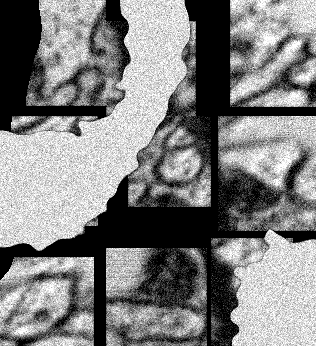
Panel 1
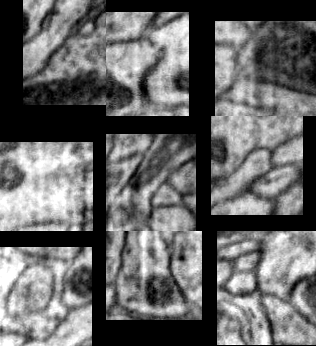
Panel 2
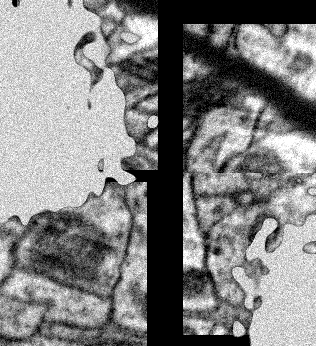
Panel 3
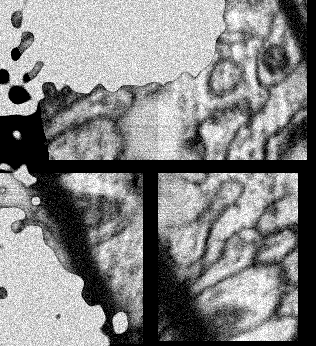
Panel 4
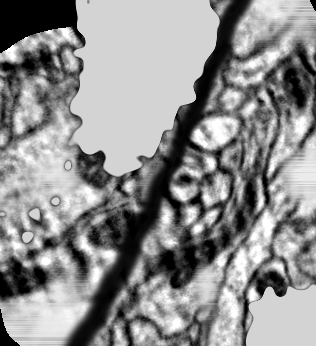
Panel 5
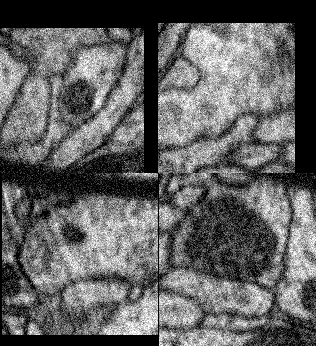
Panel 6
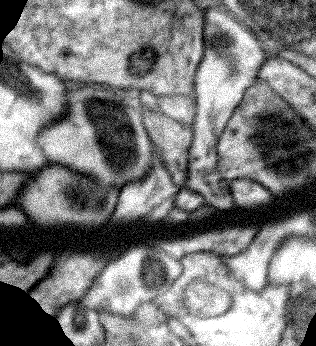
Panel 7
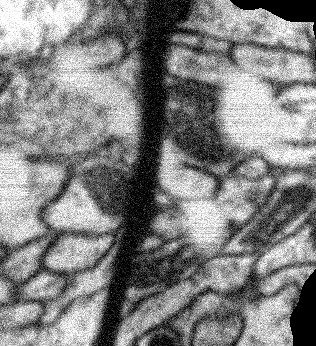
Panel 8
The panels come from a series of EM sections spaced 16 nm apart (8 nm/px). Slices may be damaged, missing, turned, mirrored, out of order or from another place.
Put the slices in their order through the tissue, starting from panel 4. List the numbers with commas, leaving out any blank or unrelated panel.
4, 5, 7, 3, 2, 1, 6, 8

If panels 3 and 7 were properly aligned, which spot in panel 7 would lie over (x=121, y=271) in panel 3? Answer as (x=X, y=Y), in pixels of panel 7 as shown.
(x=242, y=95)

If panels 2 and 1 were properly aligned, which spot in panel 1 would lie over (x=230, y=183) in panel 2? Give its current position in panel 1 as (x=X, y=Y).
(x=261, y=76)

